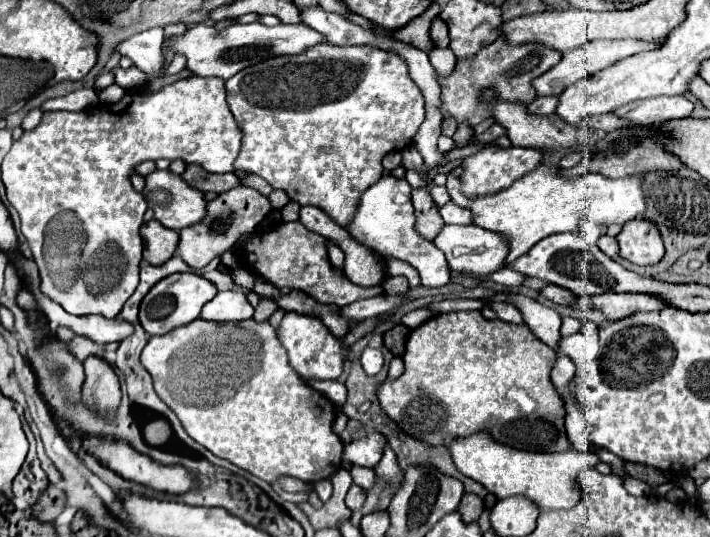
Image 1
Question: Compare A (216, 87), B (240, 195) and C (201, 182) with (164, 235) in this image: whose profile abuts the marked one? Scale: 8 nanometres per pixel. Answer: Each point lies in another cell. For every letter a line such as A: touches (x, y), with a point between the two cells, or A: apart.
A: touches (141, 240)
B: touches (178, 242)
C: apart

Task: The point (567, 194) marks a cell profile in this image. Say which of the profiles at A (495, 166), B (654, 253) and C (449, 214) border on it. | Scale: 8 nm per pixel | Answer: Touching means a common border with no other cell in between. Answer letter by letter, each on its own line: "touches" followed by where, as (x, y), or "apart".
A: touches (498, 190)
B: touches (631, 219)
C: touches (463, 208)

